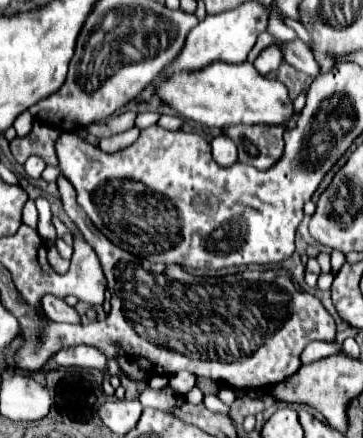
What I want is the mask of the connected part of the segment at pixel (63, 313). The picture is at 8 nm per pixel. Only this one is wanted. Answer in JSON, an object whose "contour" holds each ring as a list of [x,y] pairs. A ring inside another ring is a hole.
{"contour":[[[46,294],[42,298],[42,308],[46,312],[46,316],[54,322],[68,322],[68,324],[80,324],[80,314],[68,306],[62,298],[54,298],[50,294]]]}

